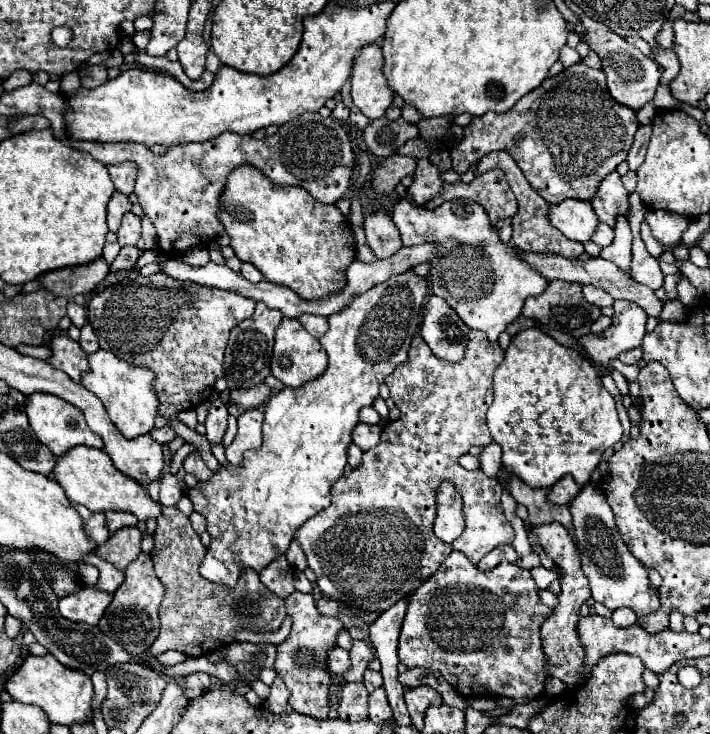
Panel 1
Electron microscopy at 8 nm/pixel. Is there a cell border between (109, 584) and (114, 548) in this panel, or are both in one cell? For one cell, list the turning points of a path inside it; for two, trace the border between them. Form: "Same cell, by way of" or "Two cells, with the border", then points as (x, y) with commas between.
Two cells, with the border (93, 553), (102, 558), (102, 560), (112, 564), (116, 570), (124, 573)

